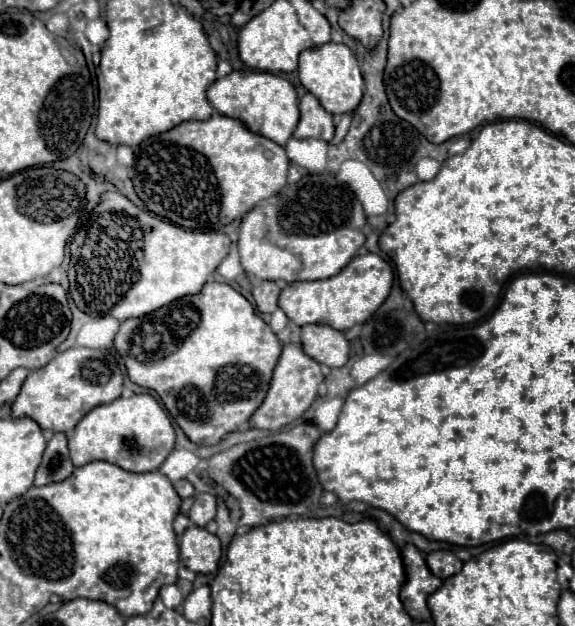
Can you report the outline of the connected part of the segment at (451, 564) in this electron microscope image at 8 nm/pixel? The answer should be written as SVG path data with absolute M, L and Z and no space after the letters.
M432 551L432 553L428 553L426 565L440 579L448 579L462 569L462 561L452 551Z

